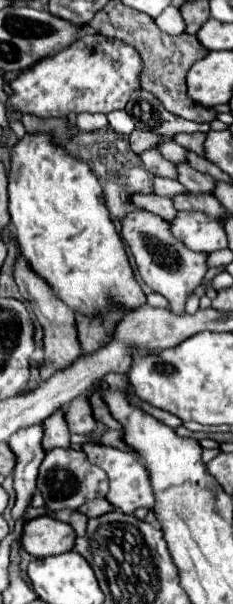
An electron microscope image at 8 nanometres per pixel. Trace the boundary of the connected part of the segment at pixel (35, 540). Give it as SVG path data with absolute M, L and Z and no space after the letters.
M52 516L28 520L22 530L22 548L34 558L46 558L70 552L74 548L74 530Z

